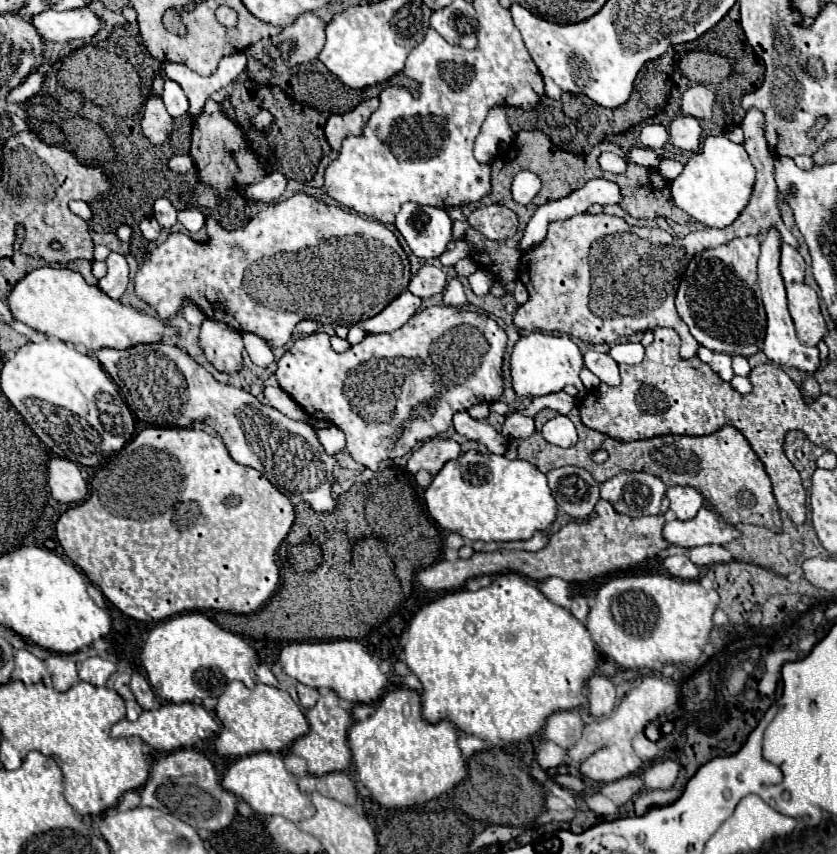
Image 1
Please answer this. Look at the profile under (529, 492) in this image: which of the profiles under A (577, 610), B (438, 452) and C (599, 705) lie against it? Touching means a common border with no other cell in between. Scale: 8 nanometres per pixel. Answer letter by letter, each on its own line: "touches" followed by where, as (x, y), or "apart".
A: apart
B: touches (446, 462)
C: apart

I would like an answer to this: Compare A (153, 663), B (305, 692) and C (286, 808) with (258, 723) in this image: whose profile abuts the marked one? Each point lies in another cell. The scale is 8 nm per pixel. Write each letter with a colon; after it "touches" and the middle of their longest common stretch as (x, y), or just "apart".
A: touches (237, 680)
B: touches (300, 705)
C: touches (256, 752)

